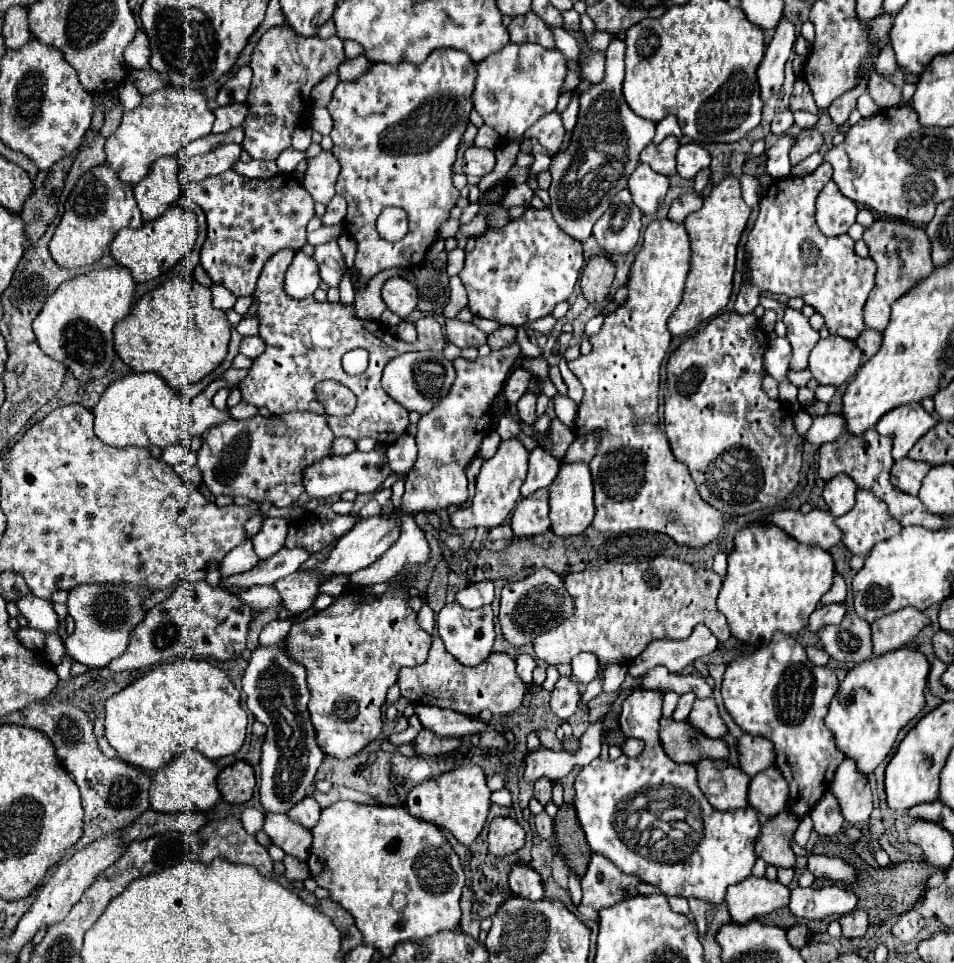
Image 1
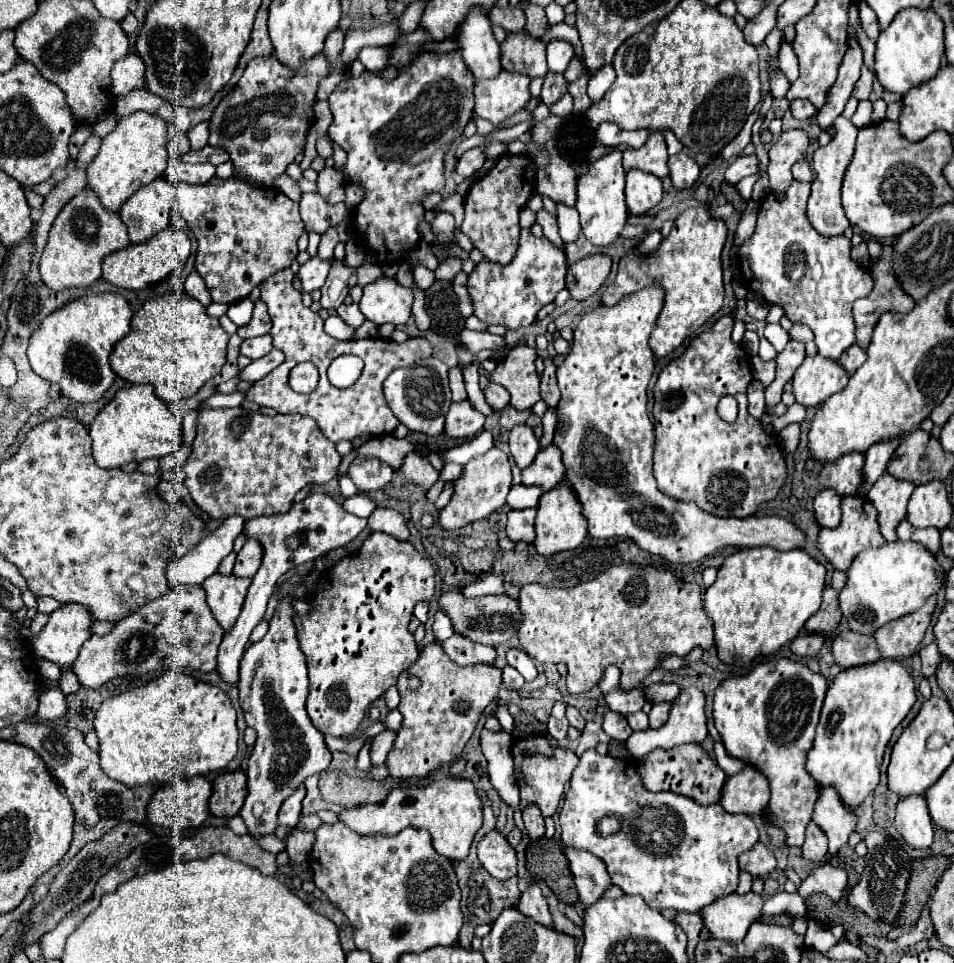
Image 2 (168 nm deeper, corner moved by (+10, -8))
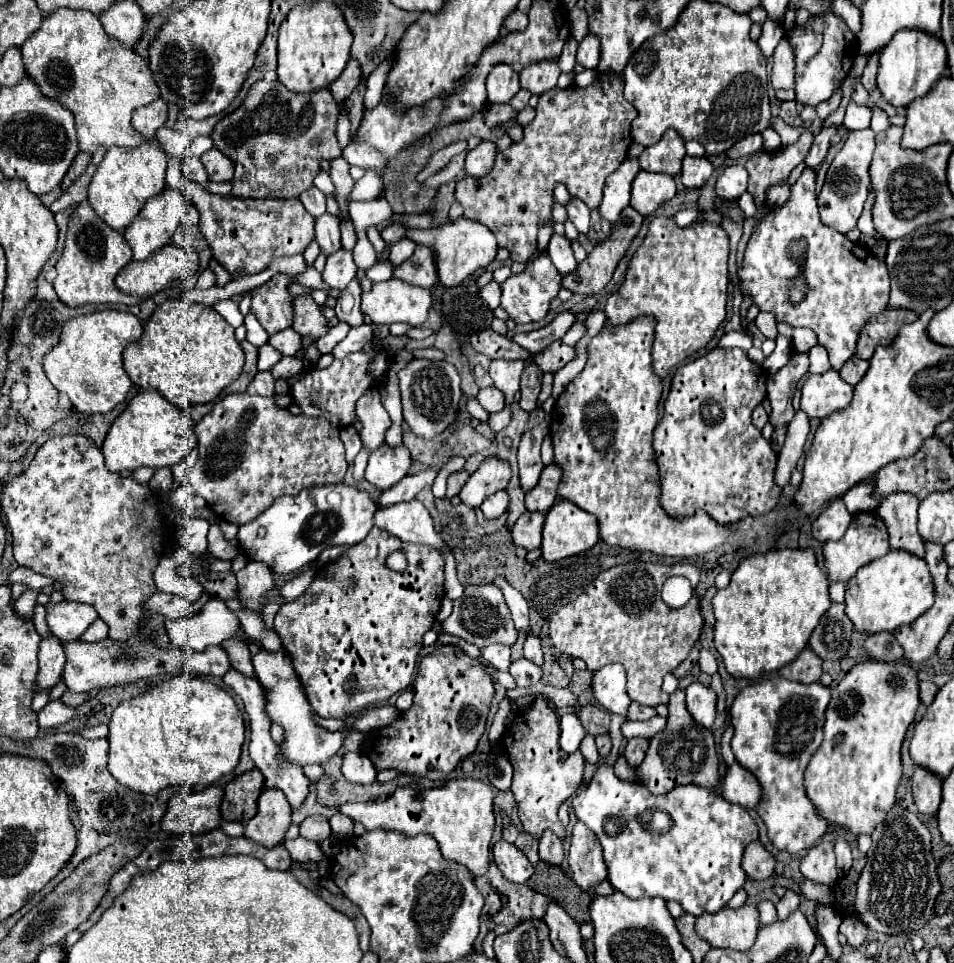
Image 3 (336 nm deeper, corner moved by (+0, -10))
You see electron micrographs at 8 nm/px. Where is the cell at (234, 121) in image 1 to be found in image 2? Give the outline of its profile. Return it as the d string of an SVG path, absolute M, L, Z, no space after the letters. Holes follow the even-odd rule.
M208 121L198 123L196 127L190 129L188 137L190 137L190 147L192 147L192 149L202 149L202 147L206 147L206 145L208 145L208 137L210 137L210 123L208 123Z

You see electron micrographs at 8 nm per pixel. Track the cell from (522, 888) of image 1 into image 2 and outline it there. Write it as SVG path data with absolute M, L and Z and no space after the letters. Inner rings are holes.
M534 883L530 885L518 899L518 911L532 917L534 921L542 923L542 925L548 925L552 927L552 917L548 913L548 905L546 905L546 899L542 895L542 889Z

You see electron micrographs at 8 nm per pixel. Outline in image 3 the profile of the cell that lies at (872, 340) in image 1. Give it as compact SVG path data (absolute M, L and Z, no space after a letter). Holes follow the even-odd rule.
M850 359L842 369L840 369L840 377L846 381L846 383L850 383L852 387L864 377L864 373L868 371L868 361L862 361L862 359Z

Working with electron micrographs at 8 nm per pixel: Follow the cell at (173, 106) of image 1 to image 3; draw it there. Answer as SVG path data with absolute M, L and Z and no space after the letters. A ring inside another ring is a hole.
M144 141L140 147L132 151L110 147L90 181L88 203L94 209L94 213L114 231L124 231L134 221L142 205L150 197L156 197L160 191L164 191L164 173L166 173L166 155L156 141L154 143Z

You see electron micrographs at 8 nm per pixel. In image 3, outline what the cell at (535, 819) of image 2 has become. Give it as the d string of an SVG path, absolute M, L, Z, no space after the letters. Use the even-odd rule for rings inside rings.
M546 831L540 839L540 861L554 867L564 865L564 845L556 835L552 835L552 831Z

